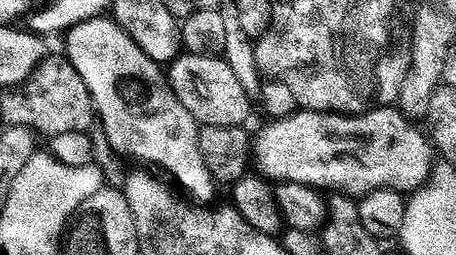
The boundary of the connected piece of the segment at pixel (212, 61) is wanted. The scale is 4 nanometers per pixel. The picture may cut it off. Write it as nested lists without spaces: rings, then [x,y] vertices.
[[[181,53],[167,64],[166,74],[174,97],[178,97],[182,105],[186,105],[197,124],[244,125],[249,122],[247,119],[250,99],[223,57]]]

